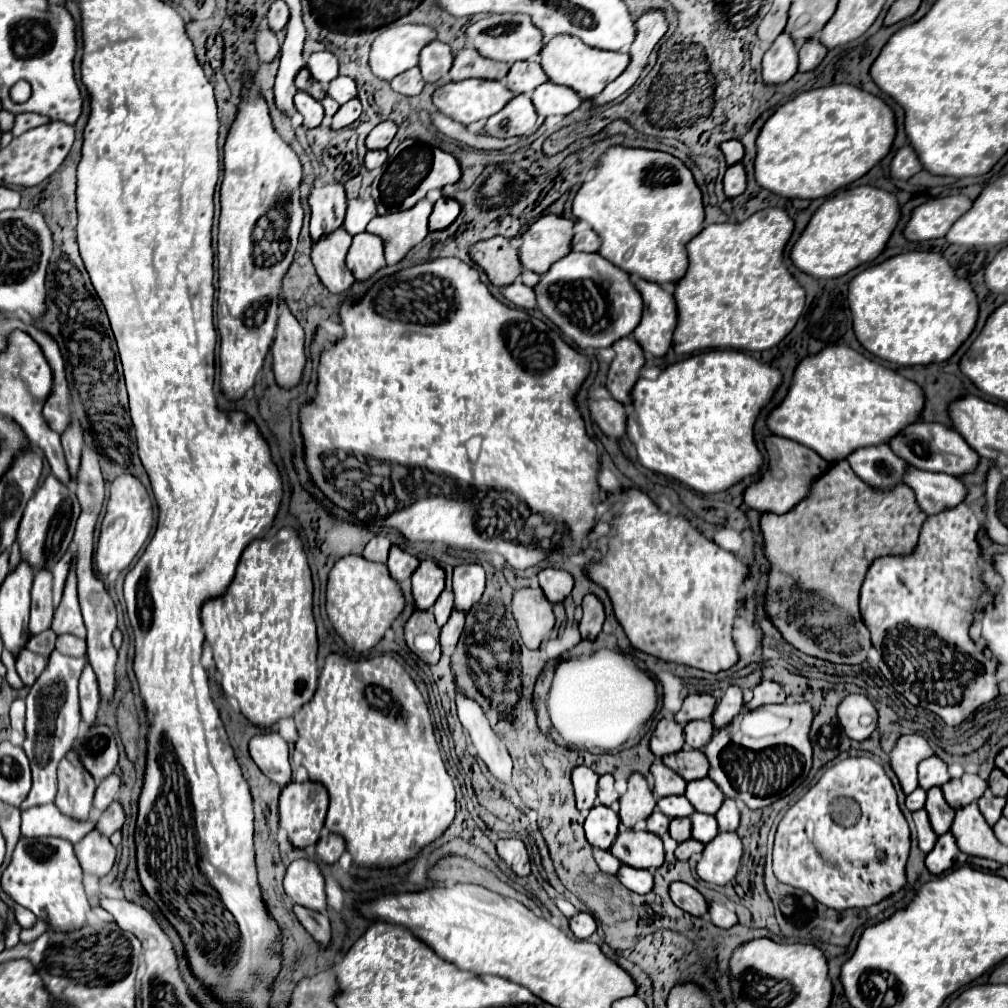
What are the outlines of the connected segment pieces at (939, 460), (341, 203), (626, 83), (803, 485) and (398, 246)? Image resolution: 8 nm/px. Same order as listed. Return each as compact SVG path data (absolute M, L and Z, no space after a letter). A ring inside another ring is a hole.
M918 421L914 425L908 425L900 435L896 435L890 441L890 447L894 449L896 455L900 455L912 467L922 469L922 471L936 471L936 473L948 473L948 475L962 477L966 473L974 473L980 463L980 455L974 453L970 445L966 445L966 439L956 429L948 429L940 423Z
M328 183L324 187L312 187L308 197L312 219L310 219L310 237L318 241L326 233L342 227L346 213L346 195L340 183Z
M648 11L644 13L638 21L636 21L636 29L638 29L638 37L634 39L632 47L630 47L630 65L622 71L622 77L614 79L598 97L596 103L608 103L618 99L622 93L626 93L640 77L640 73L644 71L646 63L648 63L648 55L652 53L652 49L660 43L660 39L666 33L666 17L662 11Z
M770 435L764 441L768 457L770 457L770 469L762 475L762 479L754 485L750 485L744 493L744 501L748 507L762 511L762 513L788 513L794 505L798 505L798 501L808 497L810 485L828 471L830 463L826 459L822 459L818 453L814 453L812 449L790 441L786 437L778 437L778 435Z
M422 199L412 209L378 215L374 217L366 231L374 233L384 243L384 255L388 265L400 263L406 253L418 245L428 235L428 217L432 213L432 203Z

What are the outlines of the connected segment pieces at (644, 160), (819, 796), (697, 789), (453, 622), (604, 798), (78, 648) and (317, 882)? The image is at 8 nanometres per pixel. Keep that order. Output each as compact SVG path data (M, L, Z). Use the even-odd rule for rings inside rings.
M610 147L598 167L592 181L586 181L574 199L574 217L590 223L590 227L600 237L598 253L624 269L626 273L652 281L658 285L676 283L686 275L688 255L686 243L702 231L704 223L704 205L702 193L690 173L690 169L676 157L662 151L648 149L628 149L628 147Z
M848 757L830 767L820 781L796 801L780 821L774 841L774 875L780 883L788 883L796 889L808 891L822 905L842 913L846 909L864 909L884 901L902 887L906 887L906 863L910 855L910 825L898 807L896 789L886 775L884 767L870 757ZM834 799L852 799L860 805L862 817L856 825L844 821L844 813L850 813L852 805Z
M708 777L690 781L686 787L686 797L694 805L696 811L708 813L708 815L718 813L722 801L724 801L724 793Z
M454 609L452 615L450 615L450 621L442 627L442 633L440 633L440 645L442 645L444 649L456 647L458 637L460 637L460 633L462 633L462 629L464 629L464 617L466 617L466 613Z
M602 775L598 781L598 799L602 805L612 805L620 799L618 791L614 789L614 777L612 775Z
M60 635L56 639L56 649L64 655L72 655L72 657L84 657L86 655L86 641L78 639L74 635Z
M292 861L284 877L284 889L286 895L298 905L304 905L314 911L324 911L328 907L324 893L324 877L314 861Z

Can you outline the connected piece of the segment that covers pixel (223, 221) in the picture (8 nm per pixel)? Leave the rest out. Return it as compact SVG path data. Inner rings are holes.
M242 73L242 93L240 103L236 107L234 123L230 125L226 143L224 143L224 181L220 189L220 227L218 227L218 331L222 337L220 343L220 385L228 399L240 399L252 389L256 373L262 369L264 357L274 341L276 323L278 323L278 297L282 279L292 265L294 251L298 245L298 235L302 229L304 209L300 203L300 183L302 183L302 163L298 155L286 145L272 127L272 119L268 115L268 105L264 103L262 93L250 81L250 73ZM274 209L274 245L262 247L254 241L252 233L260 217L268 215Z

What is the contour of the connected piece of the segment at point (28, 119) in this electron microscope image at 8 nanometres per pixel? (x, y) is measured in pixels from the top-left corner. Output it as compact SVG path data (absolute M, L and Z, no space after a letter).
M22 113L22 115L16 117L16 123L14 123L14 129L12 129L12 135L18 137L18 135L22 135L22 133L34 129L34 127L40 127L40 125L44 125L44 123L48 123L48 119L42 117L42 115Z

